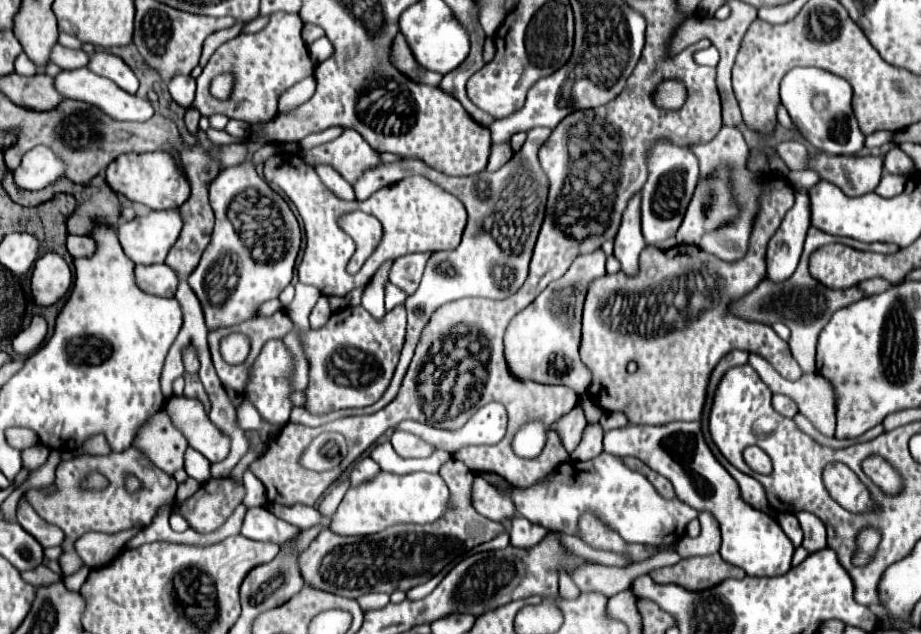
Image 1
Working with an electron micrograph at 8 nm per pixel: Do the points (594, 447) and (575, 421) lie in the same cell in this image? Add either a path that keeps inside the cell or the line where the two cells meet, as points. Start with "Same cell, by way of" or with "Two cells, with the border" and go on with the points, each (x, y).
Two cells, with the border (570, 454), (573, 453), (573, 451), (575, 451), (575, 449), (579, 446), (579, 443), (581, 442), (583, 436), (583, 431), (589, 423)

